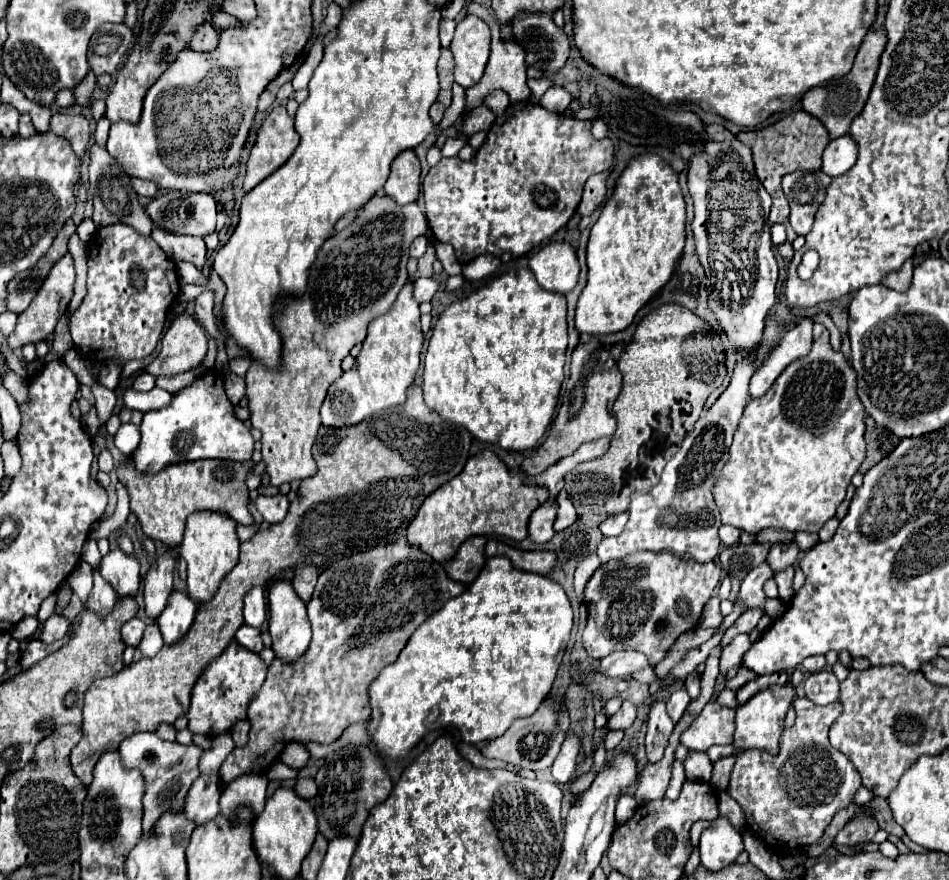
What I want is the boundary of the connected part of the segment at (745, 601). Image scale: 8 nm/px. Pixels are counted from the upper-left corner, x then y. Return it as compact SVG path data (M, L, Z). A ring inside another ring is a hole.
M760 564L744 578L744 582L736 594L736 600L738 600L738 604L742 604L744 610L758 608L766 602L766 594L762 588L768 578L772 578L772 570L768 570L768 564Z

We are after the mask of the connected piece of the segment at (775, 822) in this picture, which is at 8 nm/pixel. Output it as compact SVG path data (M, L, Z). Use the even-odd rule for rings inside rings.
M798 698L794 710L796 722L784 728L780 752L776 756L758 750L736 752L736 764L726 788L742 806L748 826L776 852L816 844L834 814L850 806L856 790L862 786L852 762L838 750L832 750L828 742L828 728L840 716L842 704L818 706L808 698Z

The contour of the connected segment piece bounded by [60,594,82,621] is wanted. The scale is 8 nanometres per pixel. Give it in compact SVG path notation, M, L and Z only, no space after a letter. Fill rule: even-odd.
M72 594L69 604L60 613L72 621L82 610L82 603L75 594Z

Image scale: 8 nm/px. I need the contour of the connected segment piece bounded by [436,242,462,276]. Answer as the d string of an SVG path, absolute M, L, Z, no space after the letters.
M436 242L436 250L438 250L438 258L440 258L442 266L444 266L444 272L446 272L448 276L458 276L458 274L462 274L462 266L456 264L452 246L446 246L446 244L442 244L442 242Z

